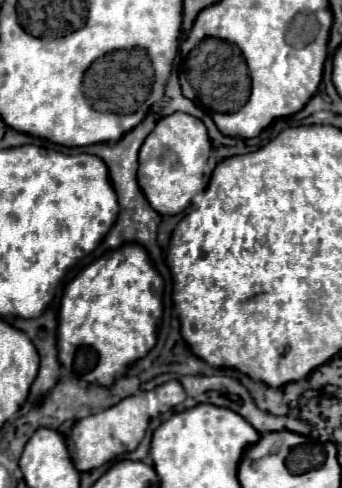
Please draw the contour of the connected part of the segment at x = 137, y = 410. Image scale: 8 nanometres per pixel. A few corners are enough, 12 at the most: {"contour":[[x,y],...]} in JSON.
{"contour":[[143,393],[79,419],[67,437],[79,471],[135,451],[149,413]]}

